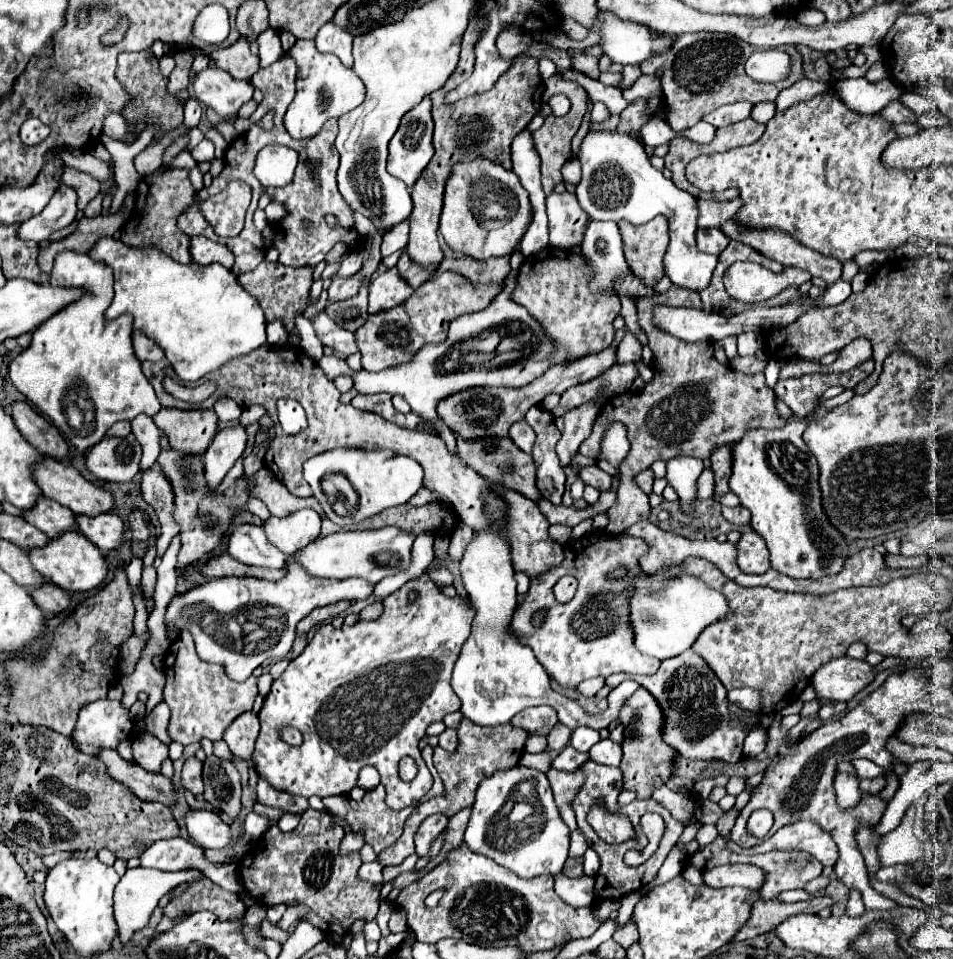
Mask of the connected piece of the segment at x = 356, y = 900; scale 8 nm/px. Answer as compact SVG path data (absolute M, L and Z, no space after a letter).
M307 809L299 827L293 829L291 833L265 833L255 849L251 849L237 867L241 867L241 881L243 887L257 899L259 905L271 907L271 905L305 905L309 911L301 917L303 921L315 925L317 929L325 933L337 933L345 935L349 933L349 927L357 919L373 921L377 911L379 911L379 889L375 889L371 883L365 883L359 879L359 867L361 867L361 857L359 853L349 853L349 855L339 855L339 845L343 839L343 829L341 827L331 827L331 815Z

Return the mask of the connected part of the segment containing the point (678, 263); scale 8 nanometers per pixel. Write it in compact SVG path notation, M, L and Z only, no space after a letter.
M595 131L587 133L581 143L581 181L577 185L577 199L587 215L595 221L631 221L641 223L653 219L657 215L667 217L669 221L669 247L663 257L665 275L673 281L673 285L689 289L689 291L703 291L711 283L713 269L718 263L718 256L701 253L695 245L695 231L697 231L697 199L675 187L673 181L665 179L661 171L657 171L639 141L621 133L609 131Z

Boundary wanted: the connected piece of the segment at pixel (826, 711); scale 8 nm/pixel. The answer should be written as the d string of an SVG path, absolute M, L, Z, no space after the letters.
M825 703L825 705L819 709L819 719L821 719L821 721L827 721L827 719L831 719L833 715L843 713L845 709L847 709L845 703Z

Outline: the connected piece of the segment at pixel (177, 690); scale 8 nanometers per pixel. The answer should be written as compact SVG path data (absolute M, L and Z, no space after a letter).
M181 631L181 635L167 649L165 675L167 675L167 685L165 685L163 697L171 709L171 721L169 721L167 733L173 741L179 741L183 745L197 743L203 737L211 741L221 741L225 729L241 713L251 711L259 695L255 675L251 675L243 683L237 683L225 675L223 667L201 661L189 631Z

